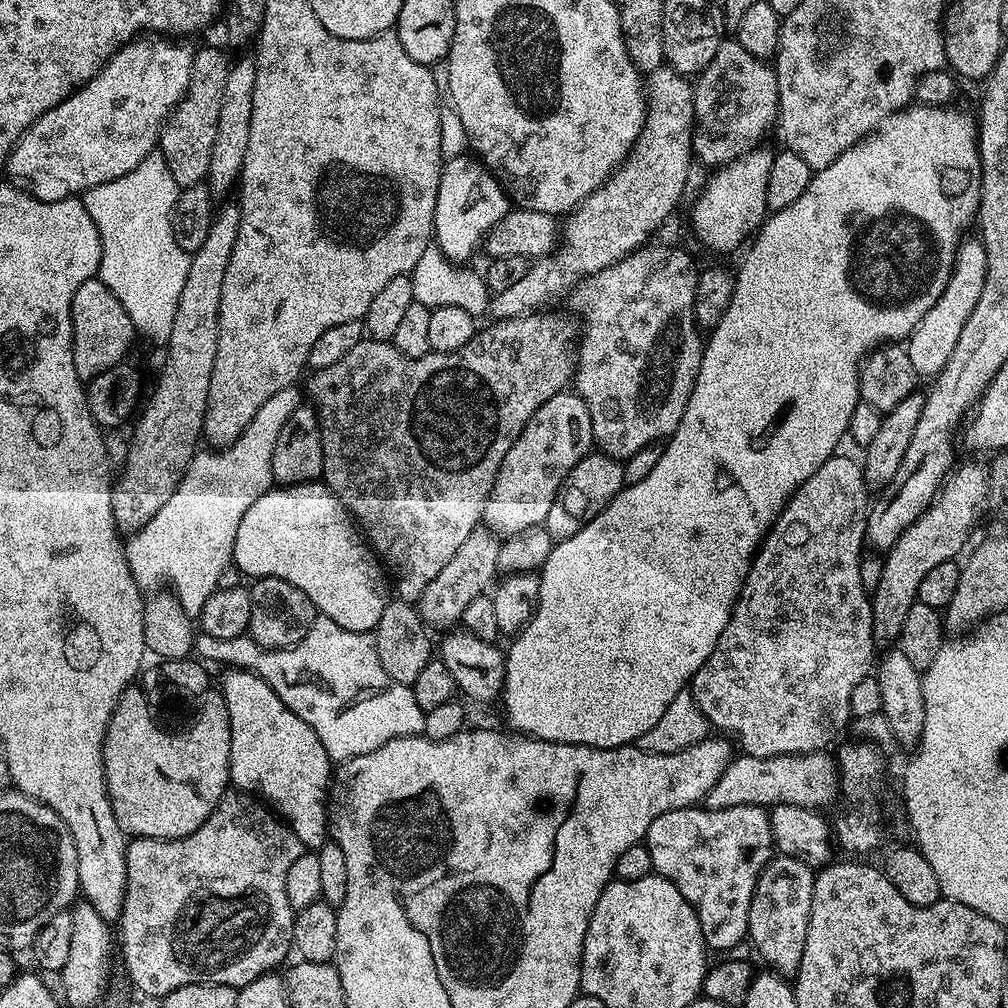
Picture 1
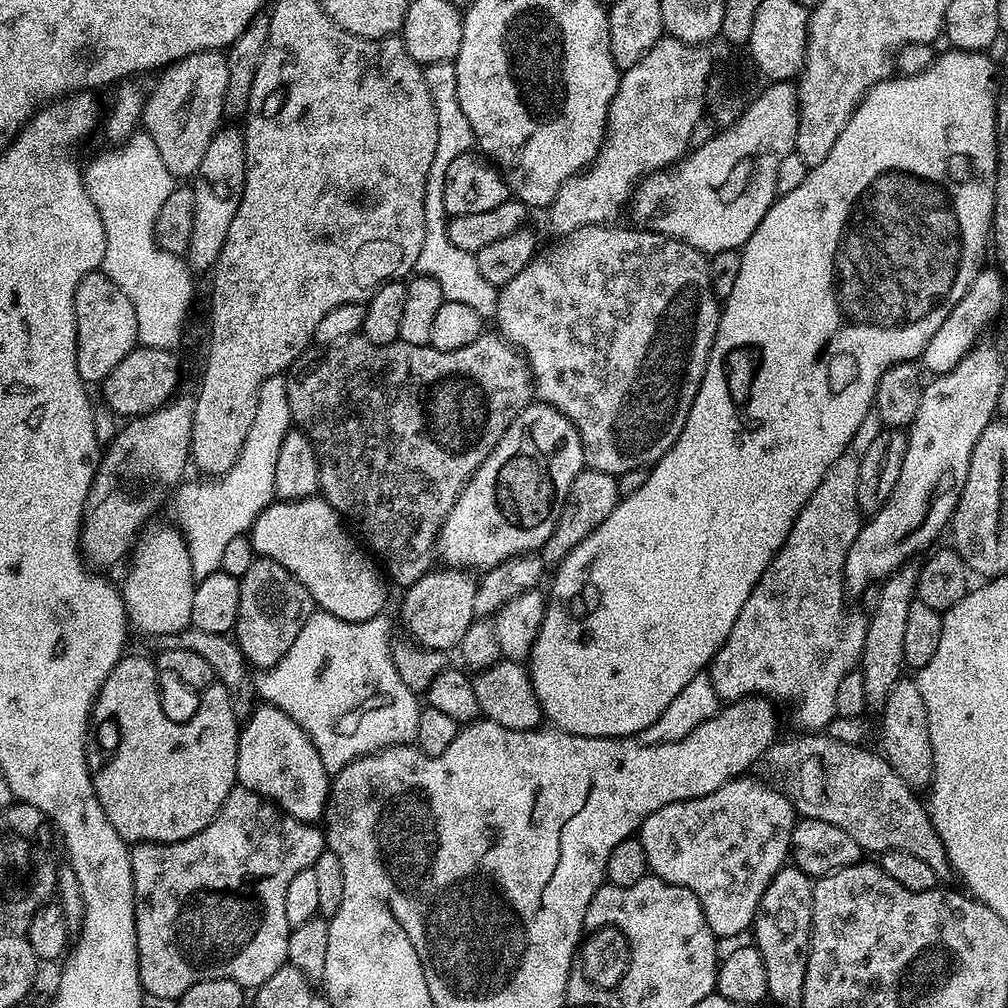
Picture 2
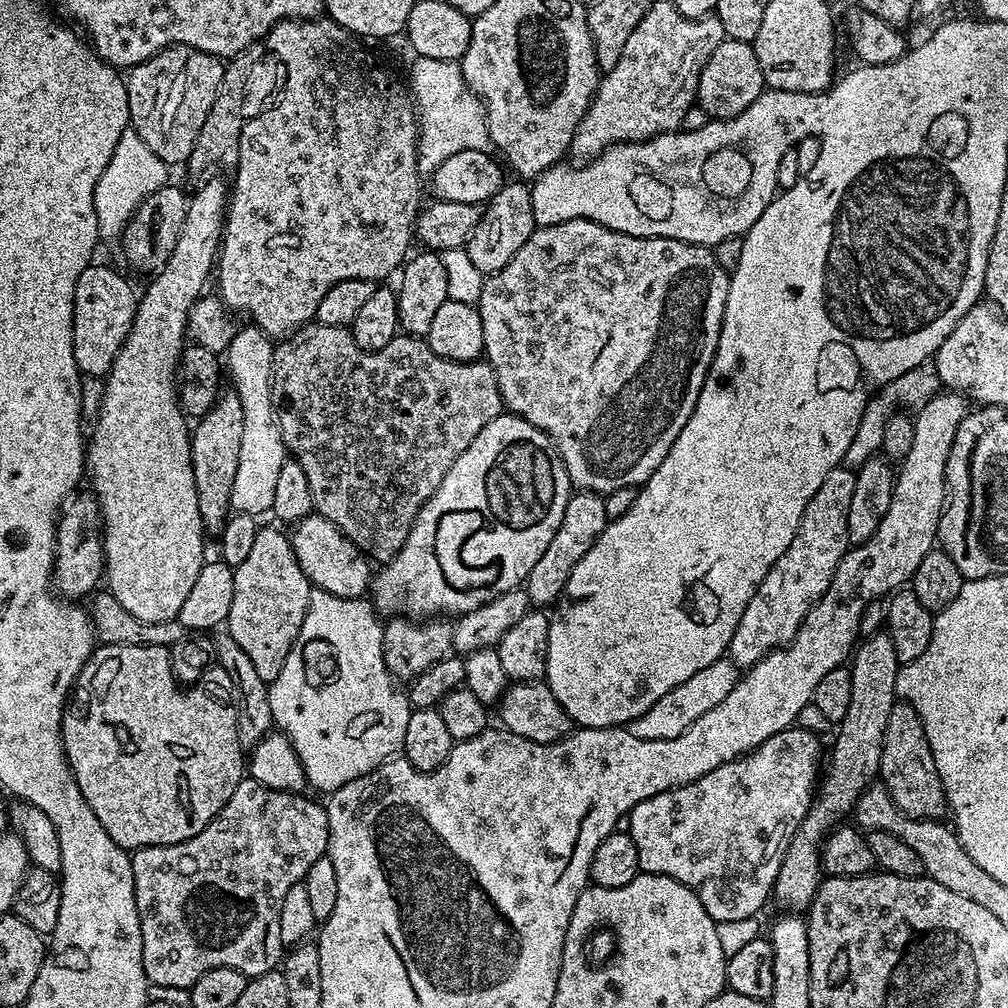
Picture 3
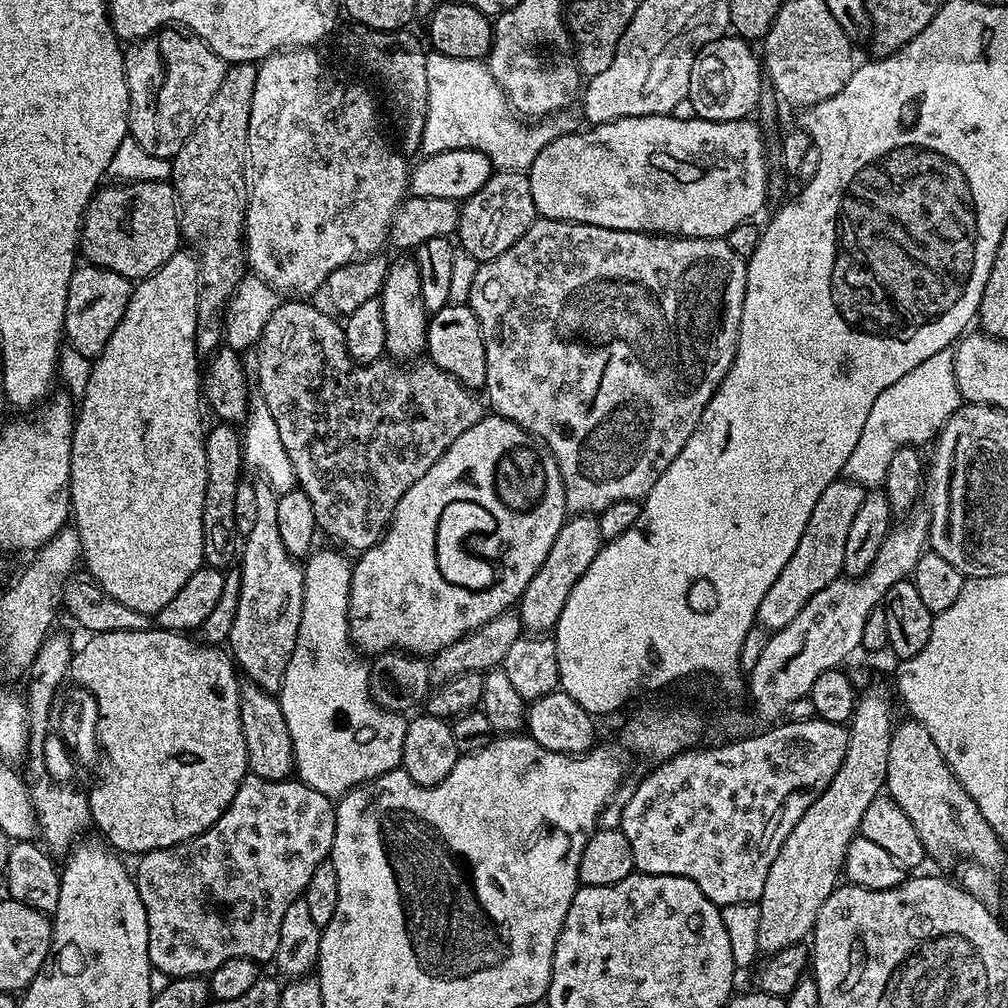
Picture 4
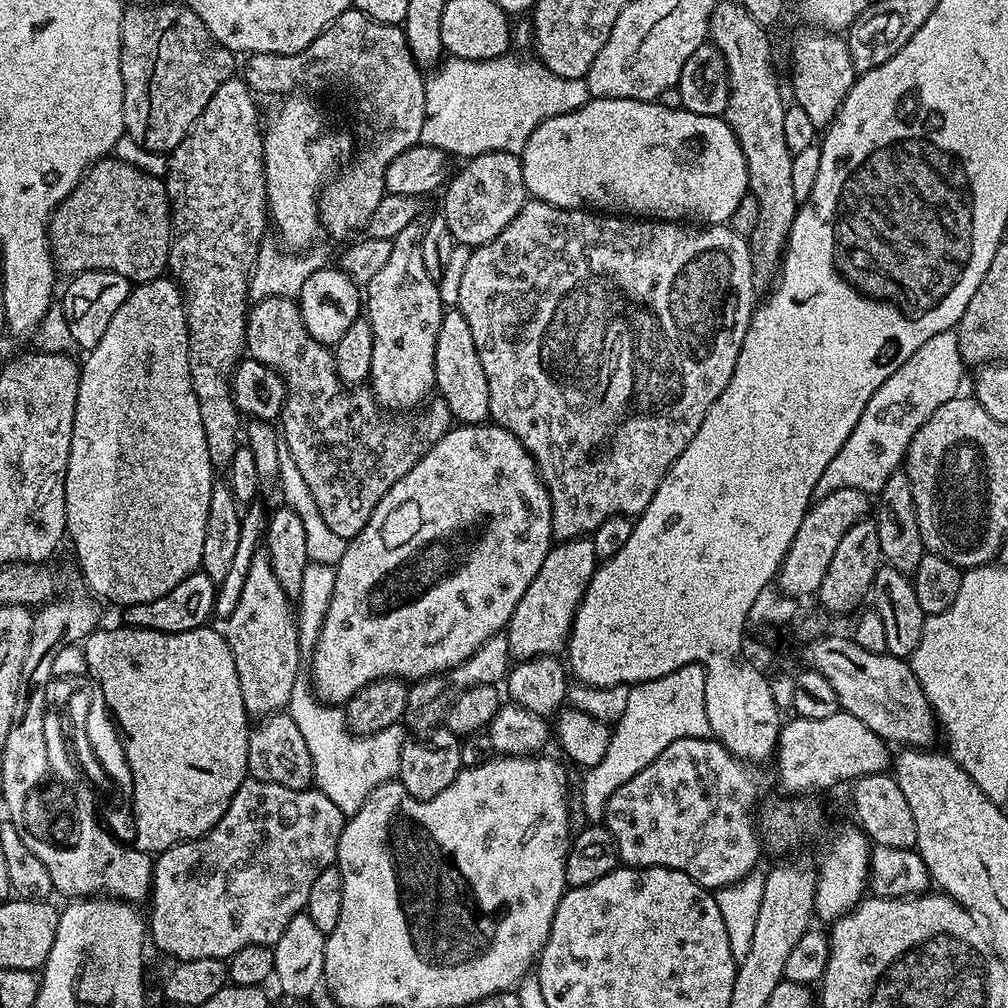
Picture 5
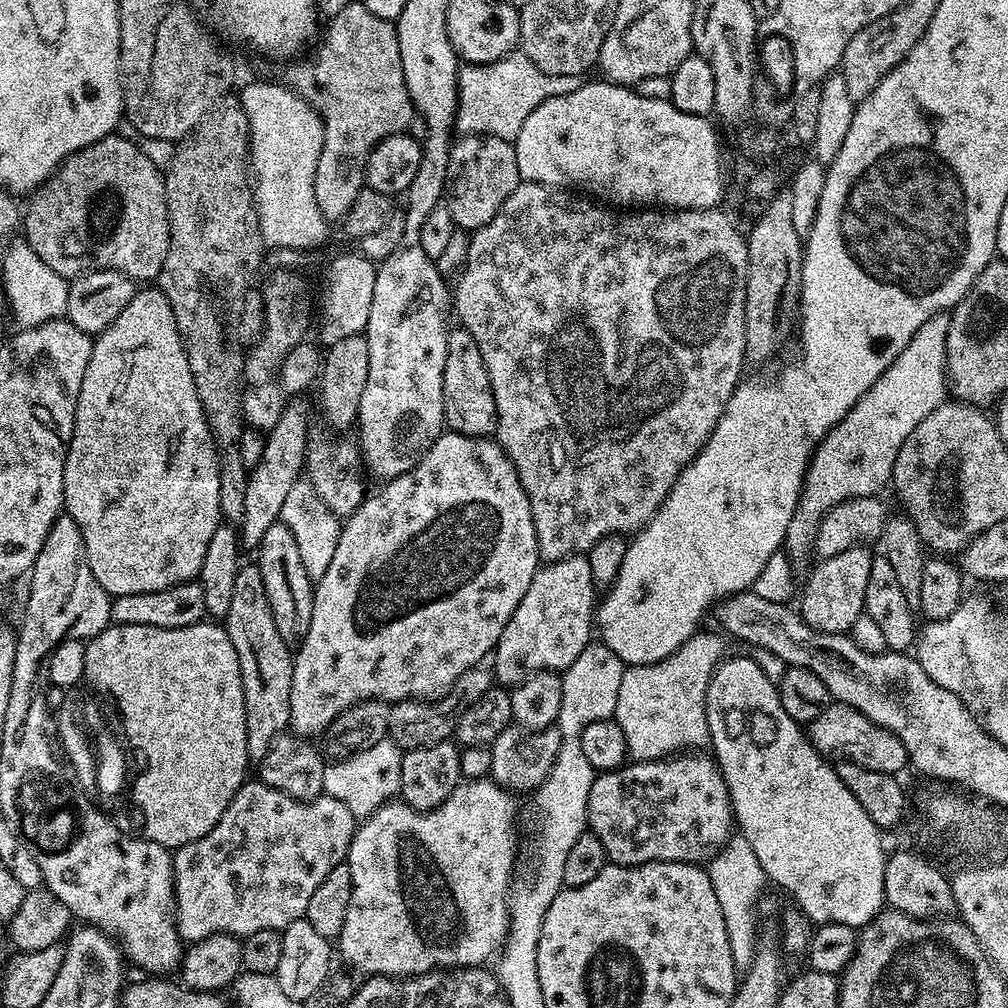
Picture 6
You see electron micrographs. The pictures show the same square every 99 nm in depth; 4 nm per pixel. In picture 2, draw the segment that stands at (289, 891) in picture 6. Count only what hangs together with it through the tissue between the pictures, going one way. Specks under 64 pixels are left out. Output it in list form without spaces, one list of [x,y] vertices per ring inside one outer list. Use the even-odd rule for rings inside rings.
[[[234,787],[222,802],[215,818],[208,823],[198,834],[194,834],[185,840],[170,842],[169,844],[137,844],[131,849],[132,877],[134,878],[134,902],[136,903],[136,937],[138,938],[138,970],[140,971],[140,984],[144,987],[149,997],[157,996],[160,1000],[175,1001],[190,986],[194,986],[203,980],[214,978],[226,978],[238,982],[245,990],[259,988],[270,974],[274,974],[280,968],[285,967],[288,958],[288,934],[289,927],[286,922],[286,890],[294,874],[312,867],[326,851],[326,836],[323,831],[316,829],[315,823],[300,820],[296,816],[290,816],[283,812],[271,800],[266,800],[257,792],[251,792],[249,788]]]

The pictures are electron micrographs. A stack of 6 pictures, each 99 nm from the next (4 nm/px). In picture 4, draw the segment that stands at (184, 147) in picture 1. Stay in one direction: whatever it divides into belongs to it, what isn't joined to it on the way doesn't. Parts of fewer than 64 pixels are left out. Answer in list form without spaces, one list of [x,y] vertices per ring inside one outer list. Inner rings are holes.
[[[165,26],[151,36],[143,37],[131,45],[124,54],[124,73],[128,79],[128,131],[131,139],[163,160],[171,160],[182,150],[185,140],[192,134],[218,86],[222,86],[226,62],[204,41],[176,26]]]

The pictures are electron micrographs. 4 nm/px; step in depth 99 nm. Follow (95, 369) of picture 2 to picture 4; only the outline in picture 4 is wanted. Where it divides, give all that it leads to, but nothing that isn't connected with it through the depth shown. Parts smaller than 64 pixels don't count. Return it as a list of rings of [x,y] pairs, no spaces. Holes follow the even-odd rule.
[[[95,266],[77,267],[68,283],[66,298],[63,335],[67,343],[83,356],[99,356],[106,342],[110,342],[110,334],[114,334],[130,302],[133,287],[133,281],[127,280],[122,274],[114,274],[110,270]]]

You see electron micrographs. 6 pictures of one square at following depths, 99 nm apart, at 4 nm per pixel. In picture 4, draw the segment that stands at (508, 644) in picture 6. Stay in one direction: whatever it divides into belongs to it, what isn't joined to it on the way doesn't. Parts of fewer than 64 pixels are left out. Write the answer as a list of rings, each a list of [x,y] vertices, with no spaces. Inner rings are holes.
[[[576,514],[565,519],[558,530],[558,538],[554,538],[554,546],[550,546],[550,554],[546,554],[546,562],[538,566],[538,574],[530,578],[530,586],[526,586],[518,601],[521,625],[529,633],[548,634],[555,629],[562,614],[562,606],[566,606],[566,598],[570,598],[570,590],[574,590],[578,578],[586,574],[590,562],[594,562],[601,547],[599,522],[595,515]]]

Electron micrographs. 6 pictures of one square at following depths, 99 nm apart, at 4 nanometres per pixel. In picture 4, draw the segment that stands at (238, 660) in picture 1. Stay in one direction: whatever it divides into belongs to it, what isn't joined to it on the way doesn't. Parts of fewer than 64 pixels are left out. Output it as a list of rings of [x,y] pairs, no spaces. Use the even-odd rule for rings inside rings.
[[[316,550],[303,561],[302,622],[298,626],[294,654],[290,654],[290,662],[286,666],[286,674],[278,693],[296,755],[295,771],[303,783],[329,798],[339,798],[351,788],[367,784],[368,781],[401,767],[402,742],[406,738],[408,725],[408,720],[401,713],[388,712],[372,700],[368,692],[369,665],[352,656],[354,650],[348,634],[352,564],[343,556],[345,553],[340,552]]]

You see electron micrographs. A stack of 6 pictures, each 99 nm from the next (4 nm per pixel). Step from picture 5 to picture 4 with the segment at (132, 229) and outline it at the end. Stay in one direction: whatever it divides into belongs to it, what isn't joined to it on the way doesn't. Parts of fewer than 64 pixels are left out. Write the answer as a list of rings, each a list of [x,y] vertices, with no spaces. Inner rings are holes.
[[[134,180],[131,181],[130,186],[124,182],[112,182],[112,185],[101,187],[97,191],[96,195],[92,197],[92,201],[89,202],[87,208],[84,210],[84,222],[80,226],[80,242],[78,245],[78,252],[81,257],[84,256],[89,265],[97,268],[105,268],[110,270],[114,274],[122,274],[127,280],[133,282],[139,282],[144,279],[145,276],[154,274],[164,265],[173,254],[181,247],[182,237],[180,235],[180,214],[178,211],[178,205],[176,203],[176,192],[172,189],[171,183],[163,180]]]

